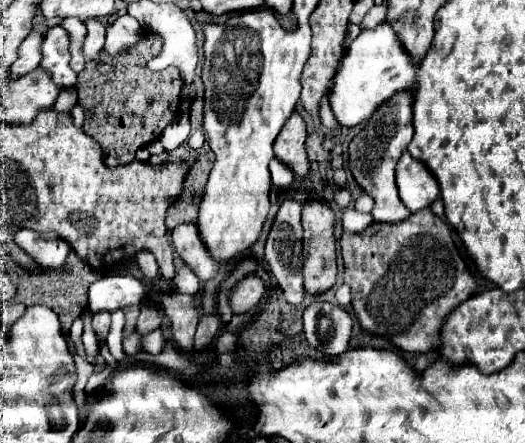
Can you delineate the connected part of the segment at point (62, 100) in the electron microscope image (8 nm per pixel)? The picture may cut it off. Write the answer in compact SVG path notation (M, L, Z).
M74 88L60 90L60 94L56 98L56 110L58 112L70 112L74 104L76 104L76 90Z

